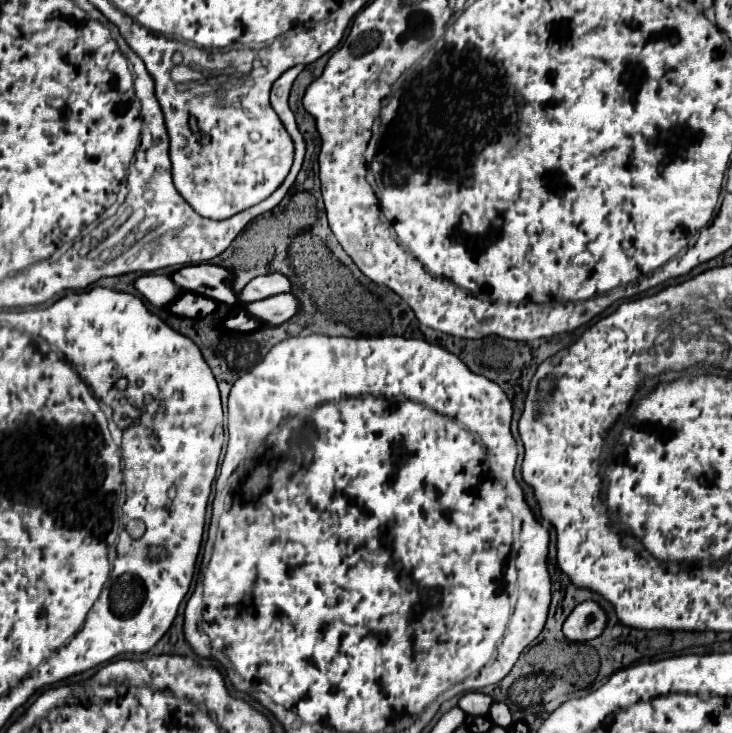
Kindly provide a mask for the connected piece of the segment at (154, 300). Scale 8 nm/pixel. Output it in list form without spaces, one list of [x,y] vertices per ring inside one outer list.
[[[142,274],[134,280],[134,288],[152,306],[168,306],[182,292],[182,288],[172,284],[172,280],[162,274]]]

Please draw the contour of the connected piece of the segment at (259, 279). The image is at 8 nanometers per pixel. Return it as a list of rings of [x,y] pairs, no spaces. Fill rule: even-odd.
[[[264,274],[264,276],[256,276],[254,280],[250,280],[244,290],[238,294],[240,302],[256,302],[256,300],[264,300],[272,294],[284,294],[290,292],[290,280],[282,274]]]

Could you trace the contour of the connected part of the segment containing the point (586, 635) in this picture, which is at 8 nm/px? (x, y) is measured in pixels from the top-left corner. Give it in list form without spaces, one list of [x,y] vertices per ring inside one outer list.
[[[582,602],[566,618],[562,632],[572,642],[584,642],[600,636],[604,624],[606,624],[606,614],[596,602]]]

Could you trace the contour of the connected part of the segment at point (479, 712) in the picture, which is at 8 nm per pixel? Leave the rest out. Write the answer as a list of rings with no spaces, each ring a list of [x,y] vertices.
[[[468,692],[458,702],[458,706],[470,716],[486,716],[490,704],[492,704],[492,698],[482,692]]]

